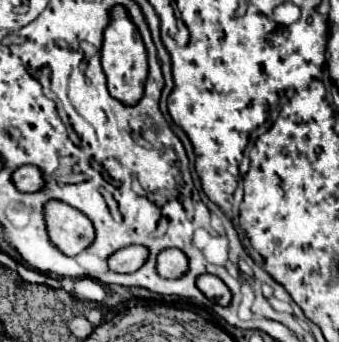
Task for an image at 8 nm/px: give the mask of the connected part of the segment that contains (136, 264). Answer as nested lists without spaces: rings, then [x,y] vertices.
[[[129,245],[129,247],[123,247],[123,249],[115,251],[113,255],[109,255],[107,265],[111,271],[117,271],[117,273],[133,273],[145,263],[145,259],[147,259],[145,247]]]

